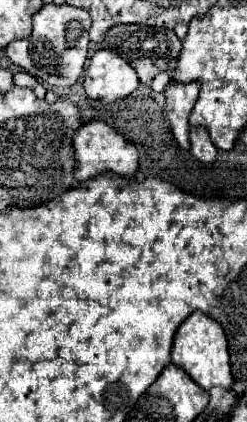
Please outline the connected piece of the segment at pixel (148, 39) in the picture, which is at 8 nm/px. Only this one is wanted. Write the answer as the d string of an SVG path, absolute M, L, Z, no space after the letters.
M114 25L108 29L104 43L108 49L112 49L122 59L126 59L130 65L134 65L142 85L150 85L154 75L164 71L168 61L172 57L178 57L180 49L182 49L182 41L176 37L176 33L172 29L146 27L146 25Z

